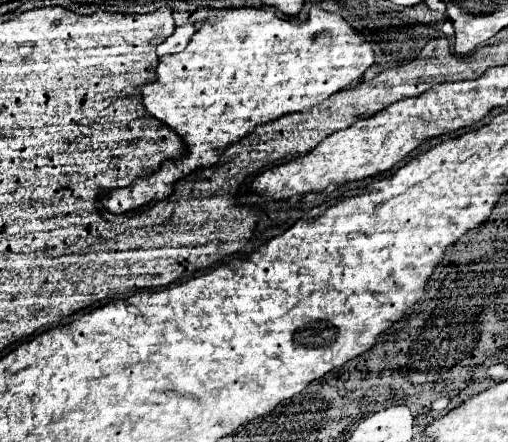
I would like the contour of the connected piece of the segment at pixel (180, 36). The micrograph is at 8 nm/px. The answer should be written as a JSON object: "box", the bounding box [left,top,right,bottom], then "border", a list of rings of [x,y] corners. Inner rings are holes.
{"box":[157,24,197,56],"border":[[[193,24],[177,26],[175,32],[157,46],[157,54],[159,54],[159,56],[165,56],[165,54],[175,54],[175,52],[185,50],[187,44],[189,44],[189,38],[195,34],[195,30],[197,30],[197,28],[195,28]]]}

